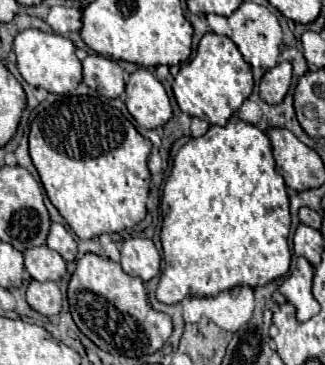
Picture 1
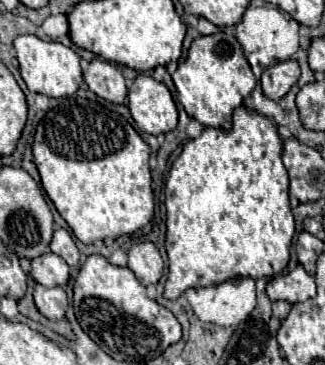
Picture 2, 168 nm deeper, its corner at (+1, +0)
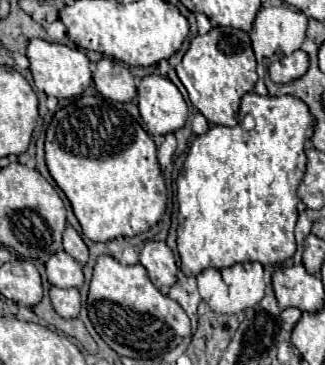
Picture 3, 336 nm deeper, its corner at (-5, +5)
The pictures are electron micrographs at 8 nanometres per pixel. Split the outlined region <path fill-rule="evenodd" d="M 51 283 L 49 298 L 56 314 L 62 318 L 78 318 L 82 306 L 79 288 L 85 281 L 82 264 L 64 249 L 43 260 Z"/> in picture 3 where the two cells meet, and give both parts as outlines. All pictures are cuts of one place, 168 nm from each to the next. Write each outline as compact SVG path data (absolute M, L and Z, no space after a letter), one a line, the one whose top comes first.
M64 249L43 260L47 269L47 279L59 288L80 288L85 281L82 264L75 261Z
M50 286L49 298L56 314L62 318L78 318L82 306L78 288Z

